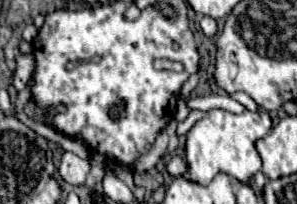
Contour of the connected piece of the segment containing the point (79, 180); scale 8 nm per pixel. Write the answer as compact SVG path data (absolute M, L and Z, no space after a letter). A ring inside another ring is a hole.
M65 151L61 157L61 165L59 165L59 175L63 181L71 183L71 185L83 185L85 177L89 173L89 161L77 157L75 153Z

